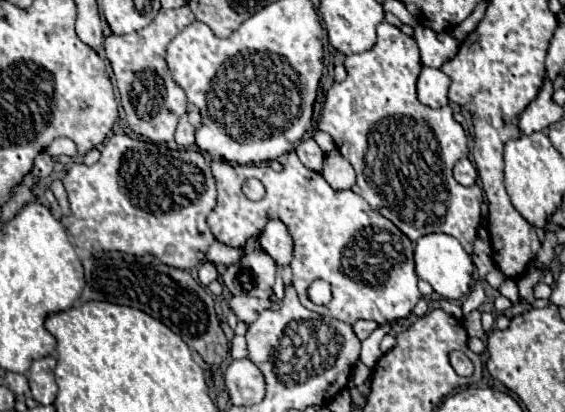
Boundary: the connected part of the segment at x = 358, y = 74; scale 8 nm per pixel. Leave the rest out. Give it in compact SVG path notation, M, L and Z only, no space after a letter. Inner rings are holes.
M381 22L377 26L377 44L367 52L347 56L345 68L347 78L335 82L325 96L319 130L333 138L339 152L355 168L357 184L353 192L363 196L371 208L389 218L413 242L425 234L443 232L457 238L463 250L471 254L473 238L481 222L479 206L483 202L483 192L477 186L465 188L453 178L453 164L469 154L465 130L455 122L453 110L449 106L429 108L417 100L415 82L421 72L421 58L413 36L403 34L389 22Z

